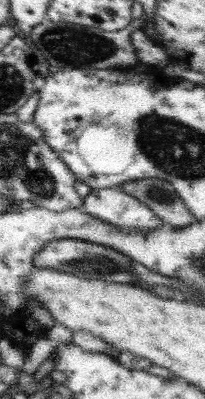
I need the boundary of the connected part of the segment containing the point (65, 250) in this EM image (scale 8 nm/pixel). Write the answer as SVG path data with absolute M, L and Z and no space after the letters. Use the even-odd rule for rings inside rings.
M56 239L48 241L39 253L34 255L34 267L52 268L67 274L76 274L82 278L102 279L106 281L115 281L125 284L135 283L136 277L132 273L131 257L111 248L110 246L100 245L94 242L84 241L82 239Z

